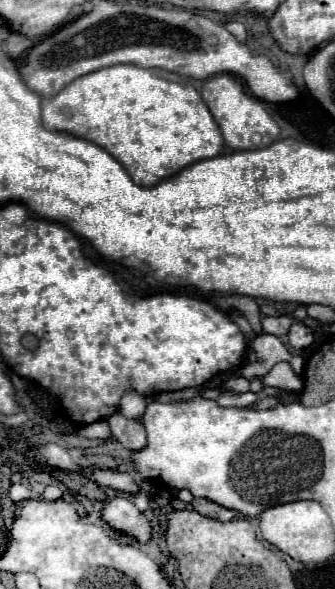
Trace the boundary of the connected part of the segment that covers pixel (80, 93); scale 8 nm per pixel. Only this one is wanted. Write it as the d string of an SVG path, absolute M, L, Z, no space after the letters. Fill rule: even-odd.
M117 64L85 74L65 86L55 98L43 100L41 122L47 130L59 130L77 138L95 142L107 150L139 186L155 186L163 178L177 174L181 168L213 158L223 148L223 136L219 126L211 118L211 112L203 104L199 92L188 82L178 82L178 75L157 68L139 68L133 64Z

